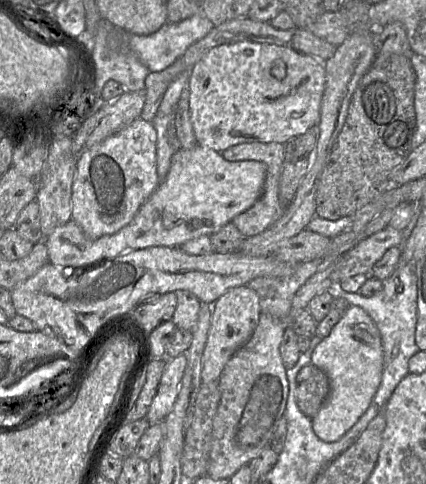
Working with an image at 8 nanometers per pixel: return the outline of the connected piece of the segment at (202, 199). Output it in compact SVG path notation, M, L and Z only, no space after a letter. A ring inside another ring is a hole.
M200 145L193 149L180 148L172 155L170 168L165 180L142 204L128 225L115 234L90 239L73 220L70 220L66 224L55 228L44 239L48 250L49 263L57 268L85 268L135 250L155 246L178 248L189 240L200 236L210 236L224 225L230 223L235 216L254 205L262 194L266 173L266 165L260 161L228 161L221 153Z

